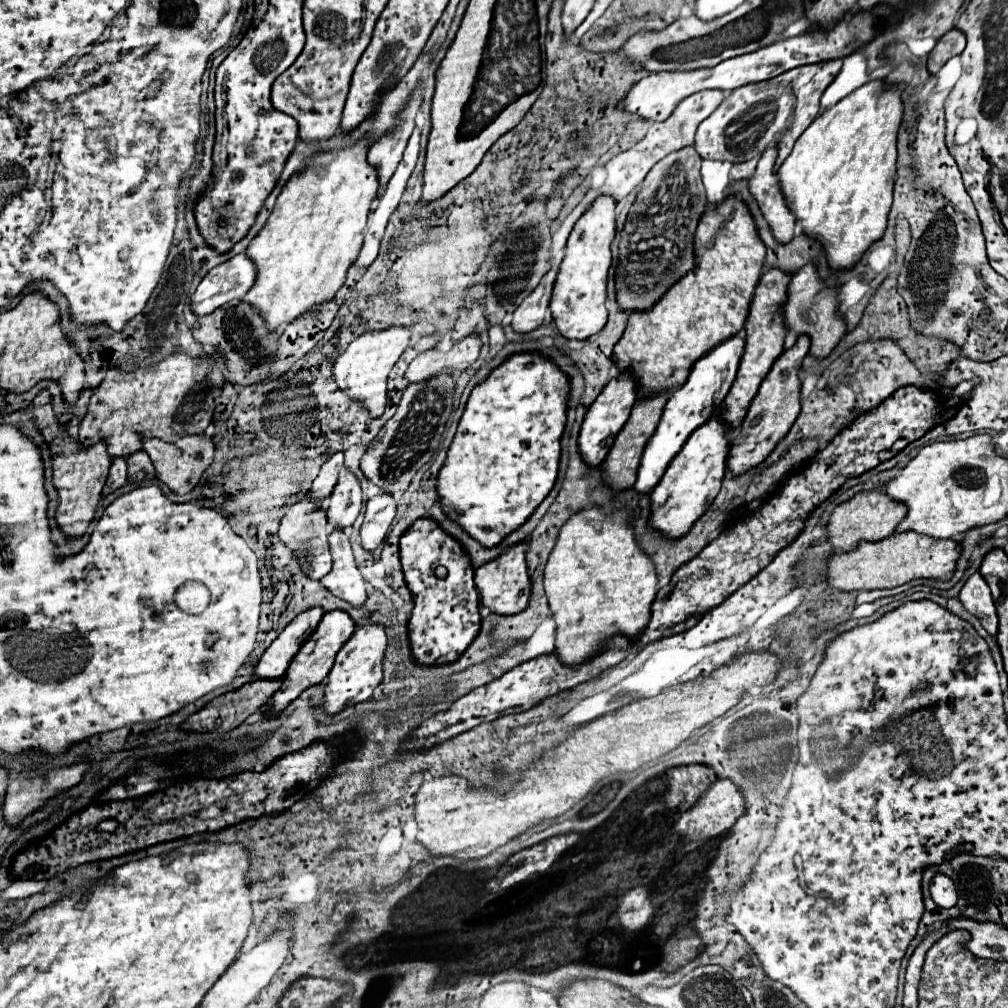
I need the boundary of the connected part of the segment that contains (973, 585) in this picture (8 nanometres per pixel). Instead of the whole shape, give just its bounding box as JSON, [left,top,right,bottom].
[958,571,998,635]

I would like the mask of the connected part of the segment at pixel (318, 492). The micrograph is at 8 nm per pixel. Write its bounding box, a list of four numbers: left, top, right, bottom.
[310,451,344,501]

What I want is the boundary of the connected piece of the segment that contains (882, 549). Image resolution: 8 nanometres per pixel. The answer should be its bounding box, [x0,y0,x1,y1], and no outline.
[826,531,960,591]

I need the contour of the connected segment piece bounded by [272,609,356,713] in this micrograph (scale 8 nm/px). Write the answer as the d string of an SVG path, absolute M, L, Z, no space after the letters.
M328 611L324 613L322 621L318 623L316 631L310 635L310 639L300 647L300 651L296 653L296 657L292 659L286 675L284 675L284 683L282 683L282 689L278 693L274 693L272 697L272 713L278 713L282 711L292 699L296 699L306 687L310 685L316 685L316 683L322 683L324 677L330 673L332 665L334 665L334 657L336 653L342 649L342 645L350 639L350 635L354 633L356 629L356 623L350 619L350 615L346 611Z

